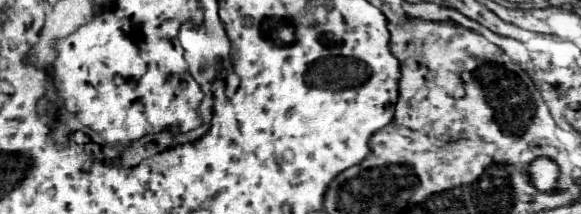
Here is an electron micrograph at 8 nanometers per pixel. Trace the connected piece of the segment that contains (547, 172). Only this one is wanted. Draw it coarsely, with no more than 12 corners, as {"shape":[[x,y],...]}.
{"shape":[[546,156],[528,164],[532,186],[542,194],[558,192],[560,166]]}

